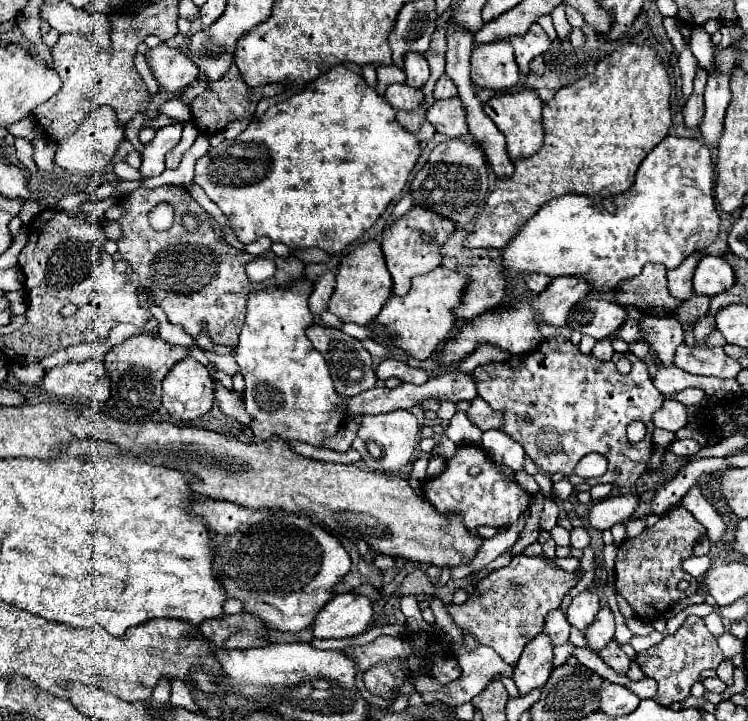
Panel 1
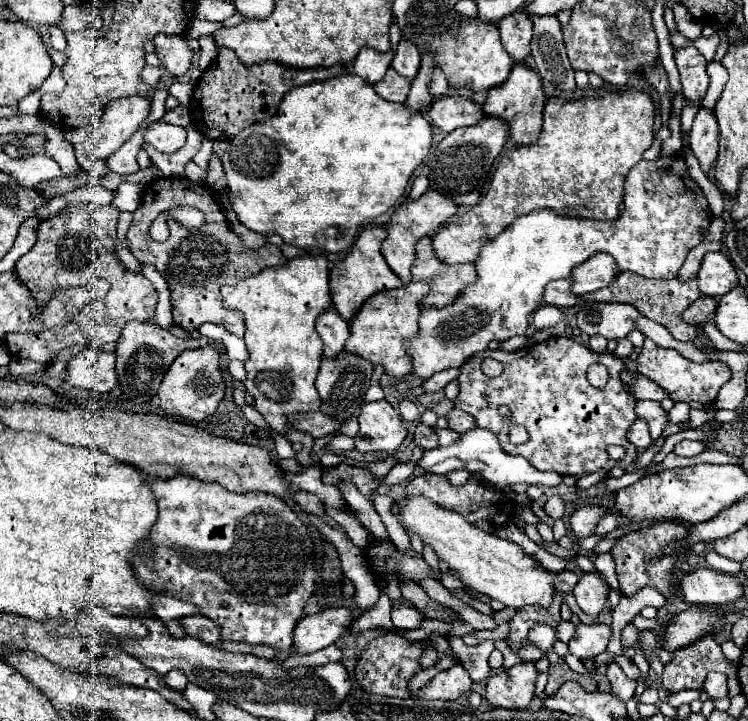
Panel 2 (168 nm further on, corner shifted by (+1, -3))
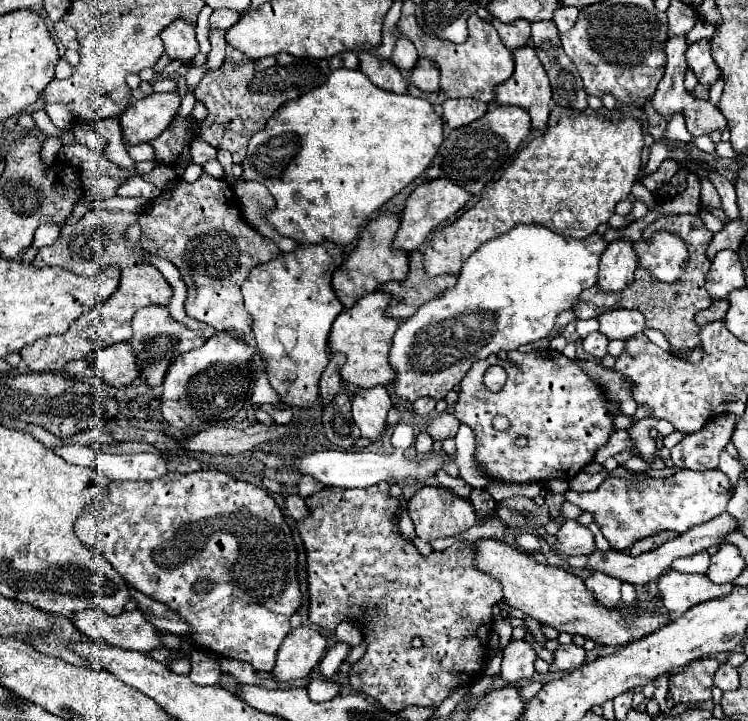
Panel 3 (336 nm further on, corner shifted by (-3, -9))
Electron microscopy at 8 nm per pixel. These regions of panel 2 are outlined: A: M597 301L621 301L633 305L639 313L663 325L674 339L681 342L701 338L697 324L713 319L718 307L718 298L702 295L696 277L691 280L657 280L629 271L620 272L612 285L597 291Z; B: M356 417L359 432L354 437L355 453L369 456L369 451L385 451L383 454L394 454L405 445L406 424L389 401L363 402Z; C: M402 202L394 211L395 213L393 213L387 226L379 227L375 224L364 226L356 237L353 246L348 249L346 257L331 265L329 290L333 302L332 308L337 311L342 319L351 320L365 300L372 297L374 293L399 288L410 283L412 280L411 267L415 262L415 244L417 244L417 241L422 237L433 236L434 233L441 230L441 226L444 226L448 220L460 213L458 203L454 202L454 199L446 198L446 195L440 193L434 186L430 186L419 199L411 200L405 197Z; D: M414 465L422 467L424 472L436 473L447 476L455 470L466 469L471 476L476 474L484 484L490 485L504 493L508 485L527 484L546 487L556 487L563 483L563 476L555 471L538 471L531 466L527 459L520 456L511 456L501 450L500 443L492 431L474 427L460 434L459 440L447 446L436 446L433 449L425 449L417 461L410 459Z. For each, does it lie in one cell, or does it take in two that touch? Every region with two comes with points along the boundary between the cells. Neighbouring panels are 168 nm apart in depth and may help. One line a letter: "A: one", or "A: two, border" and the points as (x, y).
A: two, border (701, 296), (681, 316), (685, 321), (695, 326)
B: one
C: two, border (386, 226), (387, 234), (380, 244), (379, 250), (390, 269), (403, 284)
D: one

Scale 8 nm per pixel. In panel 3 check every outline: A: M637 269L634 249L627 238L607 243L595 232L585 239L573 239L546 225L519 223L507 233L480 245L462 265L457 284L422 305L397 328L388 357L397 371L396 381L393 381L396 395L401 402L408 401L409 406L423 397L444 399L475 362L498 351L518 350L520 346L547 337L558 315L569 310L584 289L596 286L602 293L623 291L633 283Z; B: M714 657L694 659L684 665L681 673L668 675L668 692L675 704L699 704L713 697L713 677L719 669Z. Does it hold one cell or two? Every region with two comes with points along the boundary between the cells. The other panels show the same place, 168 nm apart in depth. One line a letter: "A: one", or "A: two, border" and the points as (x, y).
A: two, border (609, 243), (599, 257), (596, 285)
B: one

